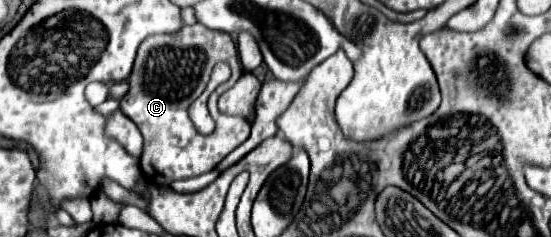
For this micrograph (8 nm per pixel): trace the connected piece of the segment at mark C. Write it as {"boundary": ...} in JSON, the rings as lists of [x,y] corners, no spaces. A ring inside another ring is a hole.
{"boundary":[[[201,24],[183,26],[177,34],[149,36],[139,46],[131,76],[127,78],[129,90],[121,98],[119,108],[143,134],[141,172],[147,184],[169,186],[173,180],[185,180],[211,172],[231,150],[249,138],[251,124],[243,118],[231,120],[231,126],[219,124],[215,132],[203,136],[195,130],[187,116],[187,108],[207,86],[207,60],[211,58],[211,64],[227,62],[229,66],[235,66],[235,82],[243,74],[231,36],[227,32],[209,30]]]}

